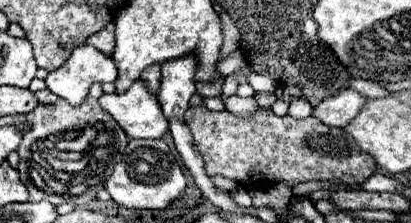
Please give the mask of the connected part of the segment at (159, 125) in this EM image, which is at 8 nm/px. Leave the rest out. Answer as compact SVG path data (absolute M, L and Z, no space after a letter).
M138 80L132 88L118 96L118 94L102 94L100 106L120 124L120 128L128 134L128 138L162 138L168 130L168 120L162 114L162 108L152 96L144 82Z

